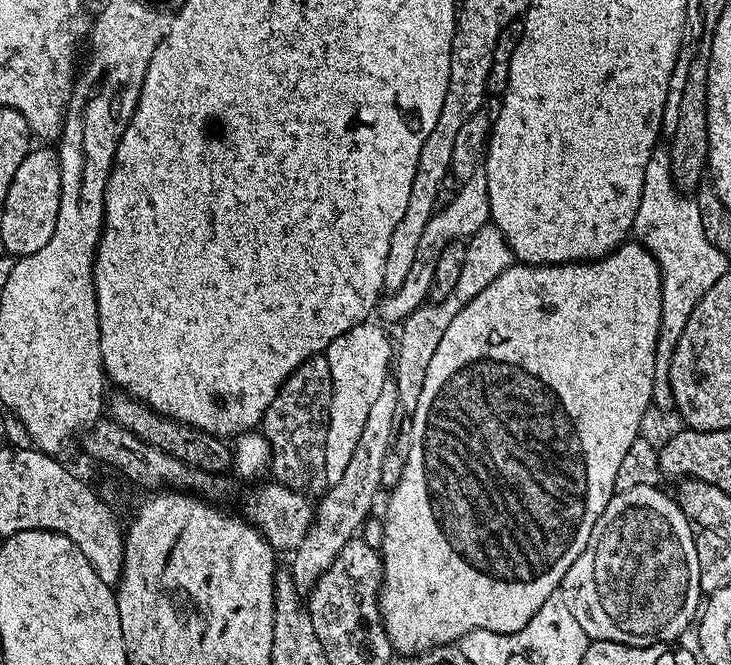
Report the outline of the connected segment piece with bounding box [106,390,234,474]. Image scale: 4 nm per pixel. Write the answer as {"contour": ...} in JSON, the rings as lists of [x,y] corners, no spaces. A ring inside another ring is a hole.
{"contour":[[[116,390],[113,393],[113,396],[109,395],[106,400],[107,415],[115,424],[120,424],[126,430],[130,430],[130,434],[142,438],[142,442],[146,442],[150,446],[178,458],[183,464],[189,464],[207,472],[224,474],[233,467],[233,449],[229,445],[227,448],[224,445],[227,443],[221,437],[209,436],[198,431],[197,428],[191,428],[189,424],[172,420],[169,416],[162,416],[148,405],[133,400],[126,392]]]}

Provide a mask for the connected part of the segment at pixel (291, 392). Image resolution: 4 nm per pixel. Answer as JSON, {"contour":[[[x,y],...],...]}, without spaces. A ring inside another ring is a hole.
{"contour":[[[322,354],[312,356],[288,376],[278,394],[274,396],[273,402],[270,402],[262,421],[262,434],[268,439],[271,479],[290,490],[303,492],[309,498],[319,497],[329,487],[326,478],[326,442],[332,398],[333,378],[330,377],[328,359]]]}

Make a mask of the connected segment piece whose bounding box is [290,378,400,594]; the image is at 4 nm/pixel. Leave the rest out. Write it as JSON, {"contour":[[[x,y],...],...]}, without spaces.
{"contour":[[[393,379],[383,383],[382,391],[377,401],[370,406],[370,415],[366,418],[366,426],[362,428],[362,438],[358,438],[358,446],[354,448],[354,455],[346,466],[342,479],[331,485],[319,497],[314,508],[312,525],[298,546],[291,553],[290,571],[294,578],[294,586],[301,594],[311,593],[312,587],[322,578],[322,574],[330,568],[330,562],[338,558],[338,550],[346,546],[357,535],[356,532],[364,524],[364,519],[372,512],[372,503],[376,495],[382,492],[382,462],[386,455],[386,446],[390,444],[390,429],[394,426],[394,414],[399,411],[397,386]]]}

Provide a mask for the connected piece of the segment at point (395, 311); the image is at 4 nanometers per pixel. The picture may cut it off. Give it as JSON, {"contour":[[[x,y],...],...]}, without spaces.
{"contour":[[[479,170],[476,174],[471,175],[469,180],[462,184],[460,190],[461,192],[445,208],[443,205],[439,210],[433,212],[430,222],[426,222],[426,230],[423,231],[422,238],[418,242],[418,255],[415,256],[414,263],[410,266],[410,271],[406,274],[402,286],[398,286],[398,290],[385,295],[379,301],[378,313],[380,312],[381,316],[379,319],[385,325],[399,326],[403,324],[407,316],[414,314],[414,310],[418,310],[426,303],[434,266],[437,265],[438,258],[441,257],[442,250],[445,250],[446,246],[450,246],[452,241],[467,241],[475,235],[480,227],[489,223],[490,198],[486,190],[484,171]]]}

